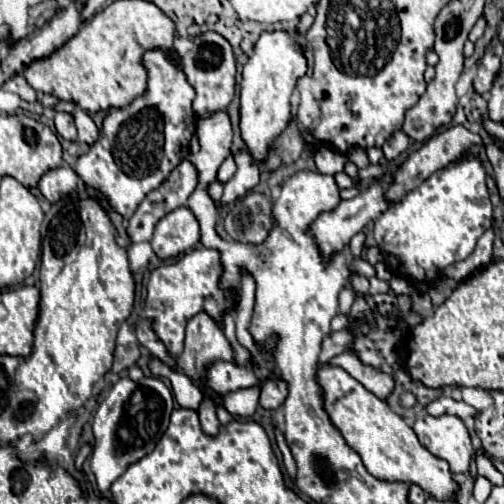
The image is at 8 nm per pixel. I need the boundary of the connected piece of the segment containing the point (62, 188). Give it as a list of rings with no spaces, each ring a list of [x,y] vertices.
[[[62,164],[58,168],[48,170],[40,178],[38,188],[40,188],[40,192],[44,194],[44,198],[48,202],[58,202],[62,196],[72,192],[76,188],[76,184],[78,184],[78,174],[70,166]]]

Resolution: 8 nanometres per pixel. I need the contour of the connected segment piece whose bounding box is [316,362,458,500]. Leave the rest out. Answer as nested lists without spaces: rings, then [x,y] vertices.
[[[318,364],[316,382],[322,390],[322,402],[330,416],[330,422],[340,430],[344,440],[358,452],[366,470],[388,482],[412,482],[418,484],[436,500],[448,500],[458,490],[452,480],[448,462],[430,454],[416,438],[414,430],[390,410],[386,402],[368,392],[356,378],[352,378],[344,368],[332,364]]]

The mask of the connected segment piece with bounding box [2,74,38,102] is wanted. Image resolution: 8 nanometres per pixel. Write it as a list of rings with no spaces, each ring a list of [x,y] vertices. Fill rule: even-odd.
[[[14,74],[10,80],[6,80],[6,82],[2,84],[2,88],[18,94],[18,96],[20,96],[22,100],[26,100],[26,102],[36,102],[36,100],[38,100],[38,92],[26,82],[26,78],[24,78],[22,74]]]

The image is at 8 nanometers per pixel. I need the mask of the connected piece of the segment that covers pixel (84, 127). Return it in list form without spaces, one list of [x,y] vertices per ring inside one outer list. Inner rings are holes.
[[[76,108],[72,112],[72,116],[74,116],[76,128],[78,128],[78,140],[86,142],[86,144],[94,144],[100,138],[100,130],[96,128],[94,120],[90,118],[90,114],[84,112],[82,108]]]

